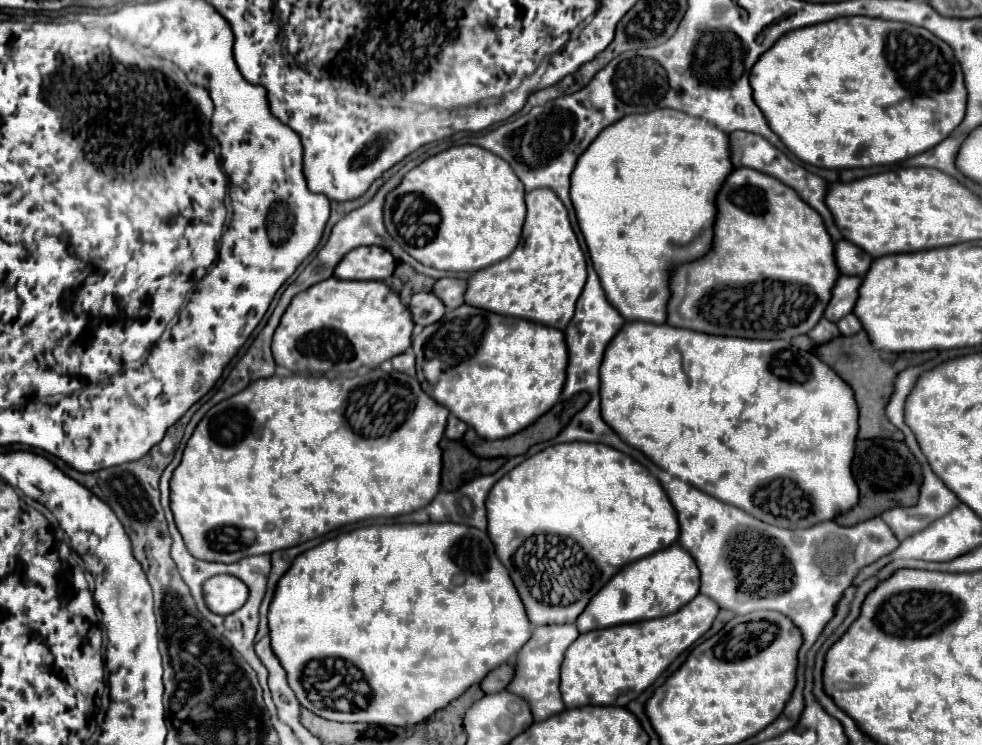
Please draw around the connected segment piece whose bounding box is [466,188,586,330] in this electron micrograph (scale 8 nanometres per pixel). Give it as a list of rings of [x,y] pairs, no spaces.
[[[550,188],[528,192],[526,206],[528,216],[522,232],[522,246],[518,246],[508,258],[474,272],[468,280],[466,302],[490,312],[566,330],[574,316],[576,300],[586,284],[586,260],[570,226],[568,210]]]

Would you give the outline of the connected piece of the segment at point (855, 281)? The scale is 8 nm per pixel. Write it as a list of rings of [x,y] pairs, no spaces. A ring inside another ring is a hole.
[[[842,274],[832,290],[832,300],[824,312],[824,318],[828,318],[830,322],[838,322],[846,314],[850,314],[858,300],[860,284],[862,284],[860,276],[844,276]]]

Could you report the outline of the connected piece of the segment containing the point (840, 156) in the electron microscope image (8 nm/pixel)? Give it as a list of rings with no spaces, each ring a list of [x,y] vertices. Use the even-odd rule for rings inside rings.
[[[848,16],[848,18],[836,18],[830,22],[820,22],[808,28],[800,28],[796,32],[784,34],[760,60],[754,64],[750,74],[750,84],[754,90],[754,100],[760,106],[762,114],[768,120],[768,126],[780,136],[784,146],[802,162],[830,168],[830,170],[842,170],[842,168],[868,168],[868,166],[890,166],[896,162],[902,162],[906,158],[912,158],[920,152],[926,152],[928,148],[934,148],[940,144],[940,140],[948,138],[950,132],[964,120],[966,114],[966,86],[964,86],[964,74],[960,68],[960,62],[956,60],[952,48],[934,36],[932,32],[904,24],[904,22],[892,22],[882,18],[868,18],[868,16]]]

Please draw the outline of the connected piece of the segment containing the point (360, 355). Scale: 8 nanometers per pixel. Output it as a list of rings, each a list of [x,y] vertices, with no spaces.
[[[328,278],[312,288],[296,294],[284,312],[280,326],[274,332],[272,352],[278,366],[292,370],[294,374],[324,374],[324,372],[354,372],[362,366],[376,368],[384,360],[390,360],[412,346],[412,314],[408,306],[402,304],[398,292],[394,292],[384,282],[356,282]]]

